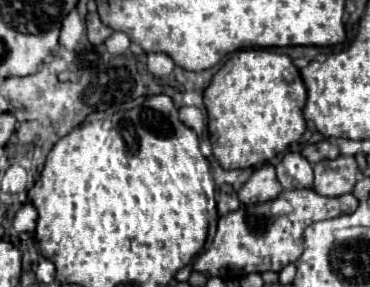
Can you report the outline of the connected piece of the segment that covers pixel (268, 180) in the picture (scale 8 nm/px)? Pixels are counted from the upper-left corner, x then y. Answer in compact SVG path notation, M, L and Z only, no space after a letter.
M271 163L261 165L253 171L249 181L239 191L239 201L249 203L265 203L277 199L281 193L281 183L275 177L275 167Z

